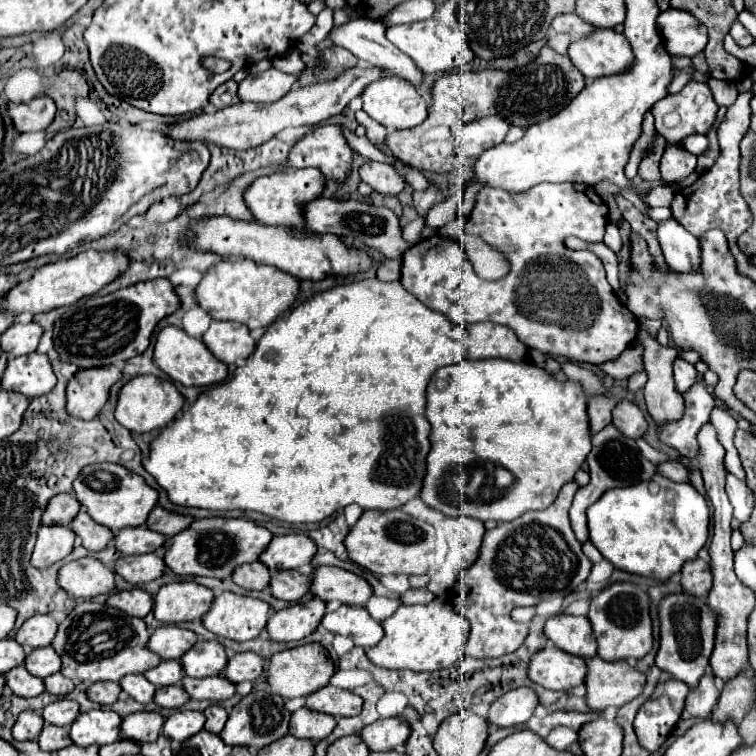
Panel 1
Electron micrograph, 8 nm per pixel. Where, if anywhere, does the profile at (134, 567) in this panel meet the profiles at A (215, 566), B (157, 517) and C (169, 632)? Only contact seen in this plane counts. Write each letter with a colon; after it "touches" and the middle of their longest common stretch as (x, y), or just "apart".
A: touches (163, 561)
B: apart
C: apart

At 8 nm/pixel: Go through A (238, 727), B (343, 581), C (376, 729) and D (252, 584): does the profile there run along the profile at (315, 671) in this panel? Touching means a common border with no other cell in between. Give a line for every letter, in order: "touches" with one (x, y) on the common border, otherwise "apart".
A: touches (276, 694)
B: apart
C: apart
D: apart

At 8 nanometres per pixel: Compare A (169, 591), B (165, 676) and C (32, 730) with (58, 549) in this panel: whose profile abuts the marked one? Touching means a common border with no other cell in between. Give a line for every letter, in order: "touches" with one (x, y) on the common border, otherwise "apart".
A: apart
B: apart
C: apart

